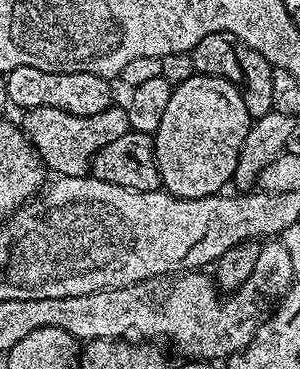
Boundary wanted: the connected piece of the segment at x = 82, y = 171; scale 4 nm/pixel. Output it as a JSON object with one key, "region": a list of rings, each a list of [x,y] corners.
{"region":[[[111,104],[100,115],[72,115],[60,107],[32,107],[21,114],[20,128],[34,145],[43,164],[58,177],[84,177],[100,147],[108,147],[120,135],[131,132],[128,115],[121,104]]]}

